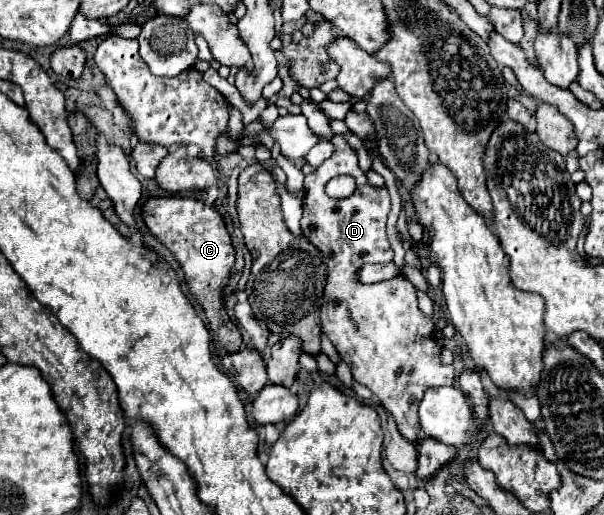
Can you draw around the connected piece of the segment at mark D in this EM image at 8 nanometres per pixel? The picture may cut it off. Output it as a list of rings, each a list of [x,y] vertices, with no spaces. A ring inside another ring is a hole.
[[[334,135],[332,139],[336,153],[334,159],[328,159],[318,167],[312,175],[306,175],[304,187],[304,215],[300,219],[300,227],[304,237],[314,243],[320,253],[322,261],[328,267],[328,281],[324,287],[324,299],[322,299],[322,331],[332,341],[336,351],[340,353],[342,361],[352,369],[352,375],[358,383],[366,385],[384,405],[384,409],[394,417],[398,431],[406,441],[416,445],[420,441],[420,421],[418,421],[418,405],[422,401],[422,395],[428,387],[442,387],[442,385],[454,385],[454,367],[444,367],[440,361],[442,345],[438,345],[434,337],[434,323],[422,311],[418,309],[416,301],[416,289],[410,281],[404,277],[394,277],[384,283],[364,285],[358,279],[358,269],[366,263],[390,263],[394,259],[394,251],[390,247],[388,235],[386,235],[386,217],[390,211],[390,197],[384,187],[374,187],[368,183],[366,173],[358,167],[356,151],[346,143],[344,137]],[[336,175],[350,175],[356,179],[356,189],[346,199],[334,199],[328,197],[324,187],[326,183]]]

